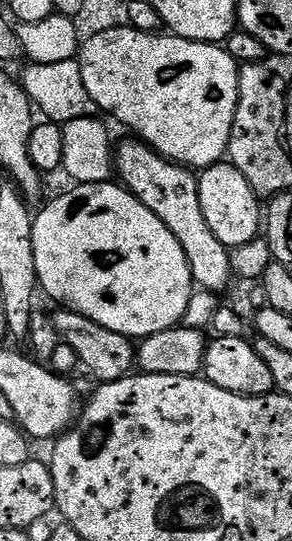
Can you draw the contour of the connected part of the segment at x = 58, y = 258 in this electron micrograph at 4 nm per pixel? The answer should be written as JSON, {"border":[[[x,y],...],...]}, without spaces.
{"border":[[[116,181],[76,183],[69,191],[54,196],[40,212],[35,212],[32,240],[39,290],[65,308],[129,337],[143,337],[177,326],[194,292],[186,253],[182,253],[182,245],[178,245],[174,233],[127,187]]]}

